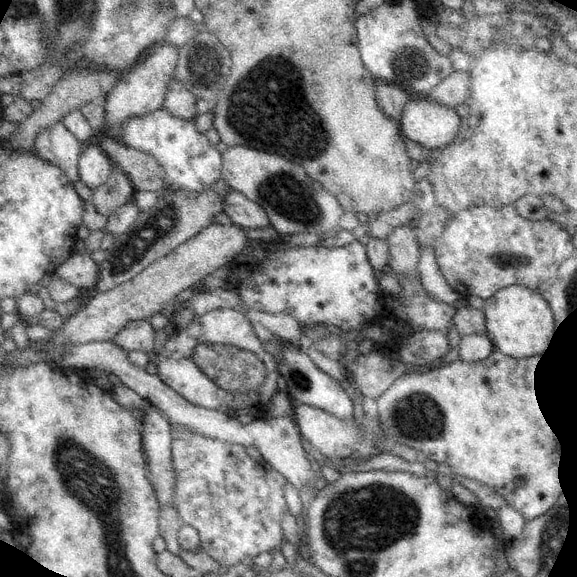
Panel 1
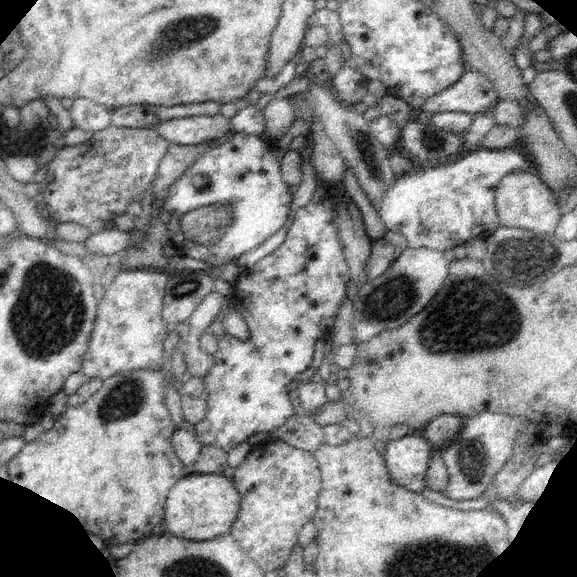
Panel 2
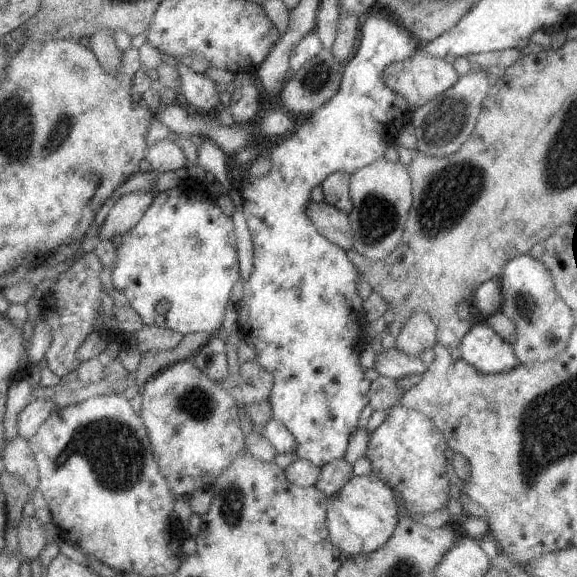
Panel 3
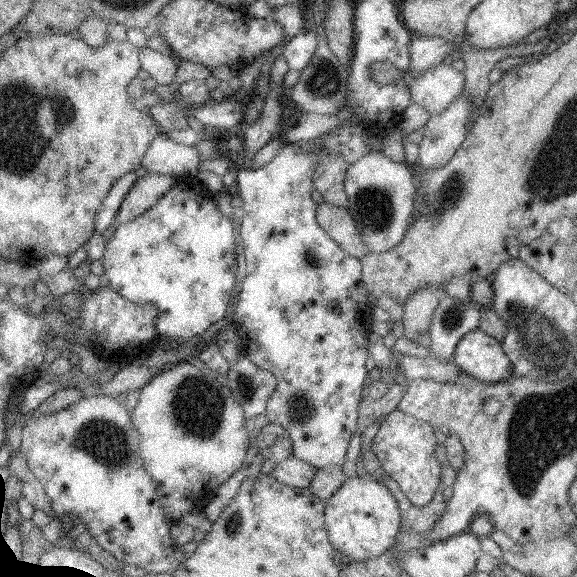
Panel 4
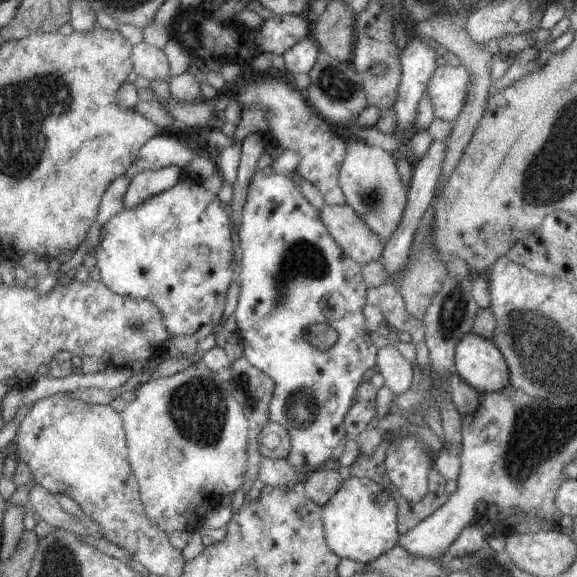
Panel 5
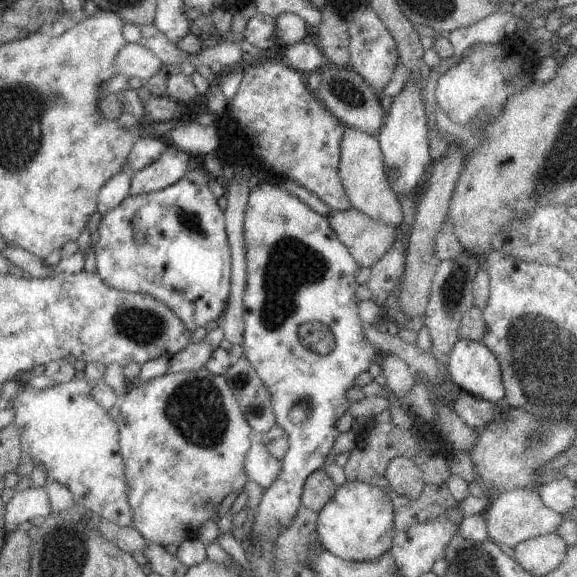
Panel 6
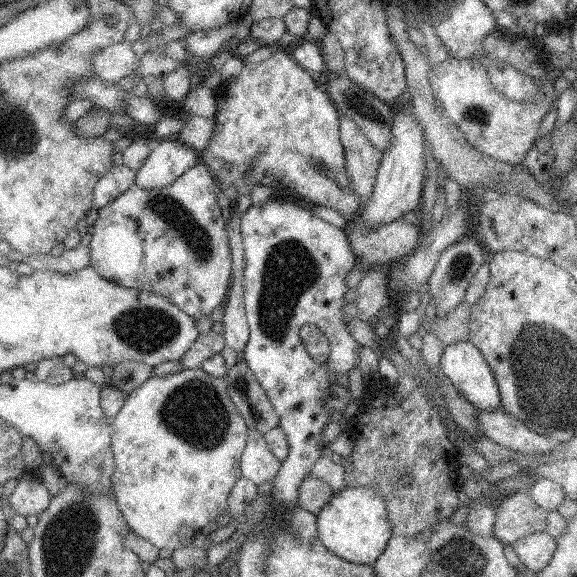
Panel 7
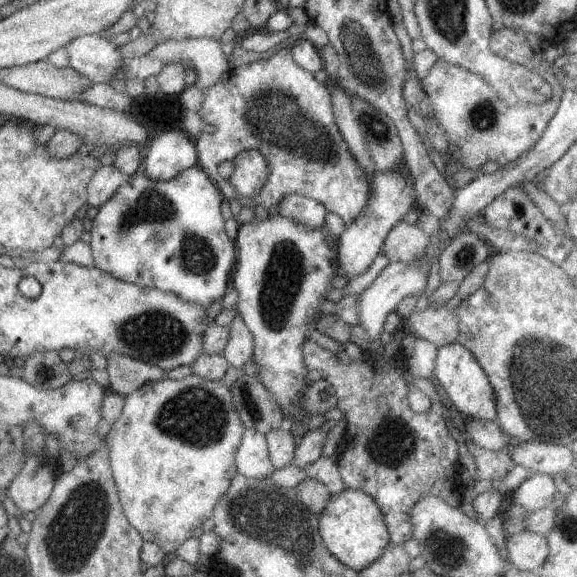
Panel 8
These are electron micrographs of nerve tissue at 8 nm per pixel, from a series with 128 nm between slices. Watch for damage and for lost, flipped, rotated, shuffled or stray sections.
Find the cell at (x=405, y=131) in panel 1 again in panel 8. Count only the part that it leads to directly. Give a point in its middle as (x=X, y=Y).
(x=468, y=390)

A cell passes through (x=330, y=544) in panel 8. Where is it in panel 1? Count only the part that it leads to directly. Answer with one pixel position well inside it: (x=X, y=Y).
(x=519, y=322)

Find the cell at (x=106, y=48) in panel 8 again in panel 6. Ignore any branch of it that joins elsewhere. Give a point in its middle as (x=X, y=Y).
(x=134, y=61)

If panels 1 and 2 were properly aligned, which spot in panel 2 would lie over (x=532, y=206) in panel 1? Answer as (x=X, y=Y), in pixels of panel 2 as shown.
(x=314, y=544)

